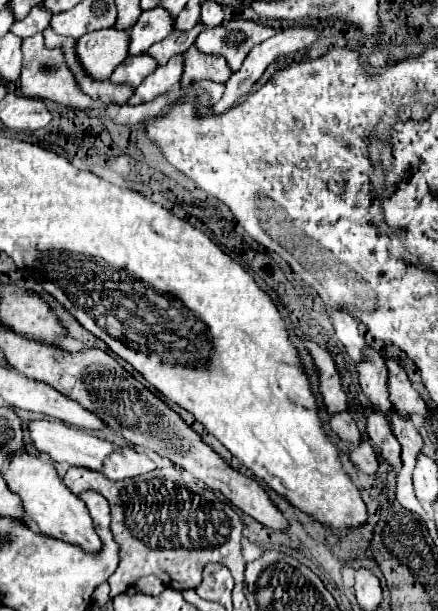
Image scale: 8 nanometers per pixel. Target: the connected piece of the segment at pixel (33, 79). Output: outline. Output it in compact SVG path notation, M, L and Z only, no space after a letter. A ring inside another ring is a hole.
M42 33L22 41L22 55L24 55L24 59L22 59L22 73L20 73L20 91L26 97L50 99L50 101L56 101L60 105L78 107L78 109L100 109L100 111L108 109L108 105L98 103L96 99L90 99L88 95L84 95L80 91L80 87L74 83L74 77L72 77L70 69L64 65L62 51L46 49Z

